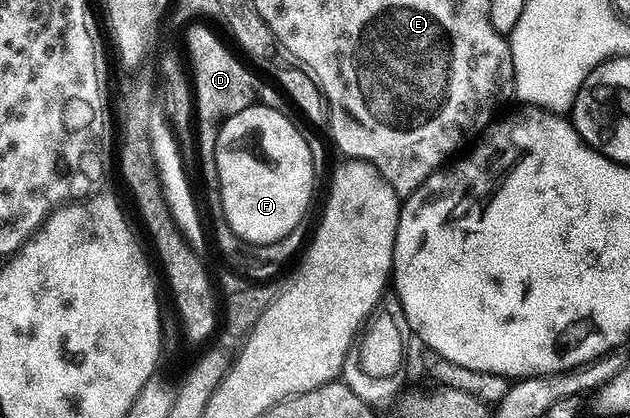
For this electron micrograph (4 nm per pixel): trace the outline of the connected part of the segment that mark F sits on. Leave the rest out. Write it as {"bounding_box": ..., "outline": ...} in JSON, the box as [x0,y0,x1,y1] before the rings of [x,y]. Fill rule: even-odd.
{"bounding_box":[216,112,316,244],"outline":[[[239,112],[221,126],[216,143],[216,165],[220,175],[219,211],[226,214],[230,230],[234,230],[251,244],[261,244],[268,240],[278,242],[279,239],[286,238],[288,232],[297,231],[301,227],[300,216],[308,212],[308,192],[316,188],[316,172],[308,168],[308,148],[300,144],[299,130],[292,128],[291,122],[284,119],[288,118],[283,112]]]}

